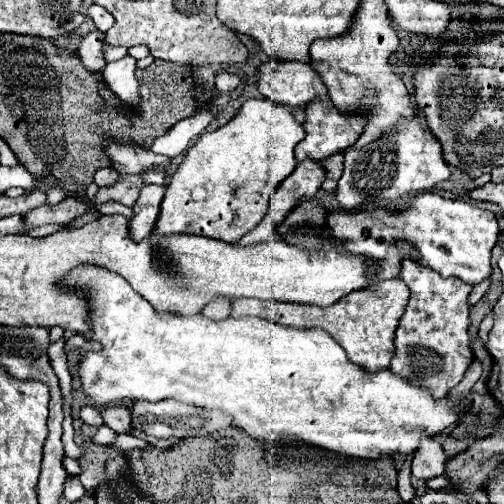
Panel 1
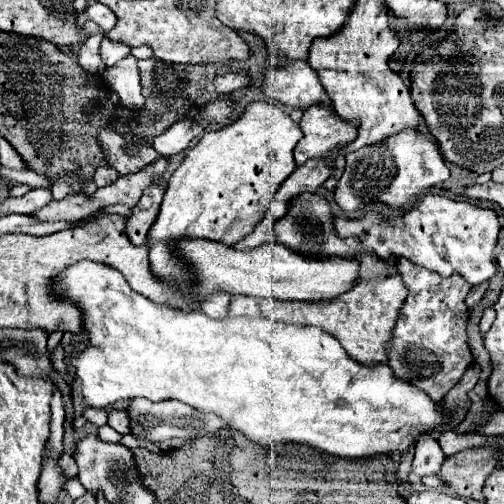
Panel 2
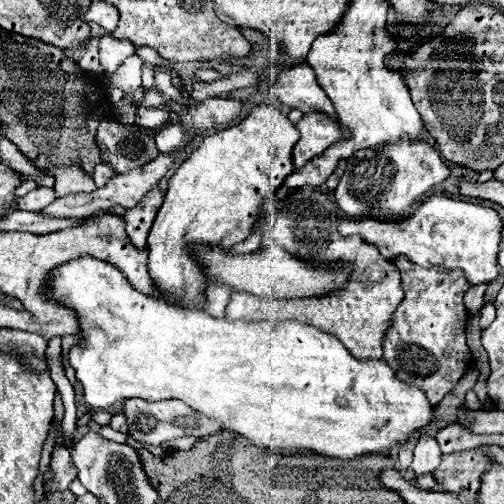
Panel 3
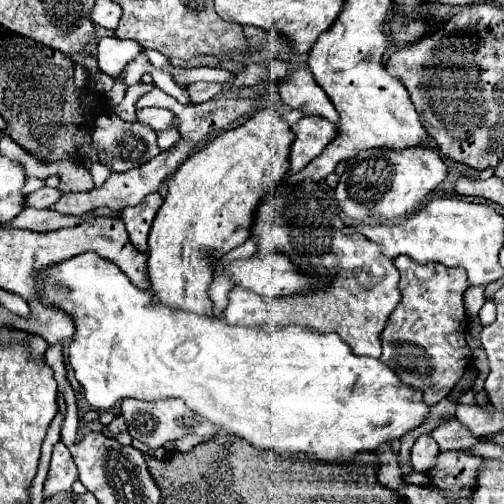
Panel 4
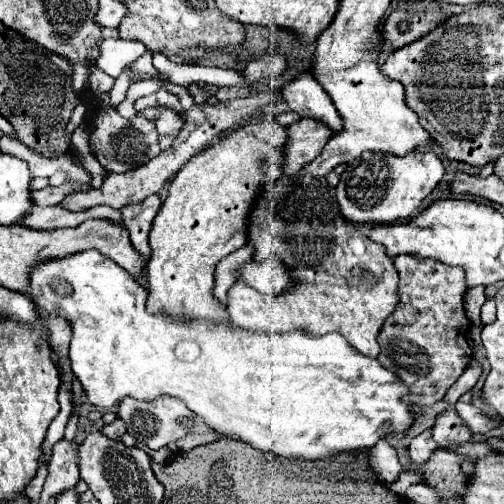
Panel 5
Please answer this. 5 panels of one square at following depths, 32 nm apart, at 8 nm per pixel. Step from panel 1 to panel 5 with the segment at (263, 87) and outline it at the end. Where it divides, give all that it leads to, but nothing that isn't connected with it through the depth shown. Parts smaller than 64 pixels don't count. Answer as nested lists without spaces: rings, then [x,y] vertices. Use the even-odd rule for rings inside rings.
[[[300,72],[300,76],[296,76],[290,86],[284,86],[282,98],[292,112],[300,114],[300,118],[320,120],[332,130],[332,134],[342,132],[342,118],[336,106],[310,72]]]

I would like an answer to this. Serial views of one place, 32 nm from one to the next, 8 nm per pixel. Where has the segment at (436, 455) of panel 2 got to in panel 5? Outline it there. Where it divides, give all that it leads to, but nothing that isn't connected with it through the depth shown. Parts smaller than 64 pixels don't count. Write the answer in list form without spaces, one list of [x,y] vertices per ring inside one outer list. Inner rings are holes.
[[[424,430],[422,434],[418,434],[418,436],[412,438],[412,442],[410,442],[410,446],[408,446],[408,456],[410,456],[414,462],[422,464],[422,462],[426,462],[426,460],[430,458],[430,454],[432,454],[434,450],[436,450],[436,442],[434,442],[434,438],[432,438],[432,430]]]

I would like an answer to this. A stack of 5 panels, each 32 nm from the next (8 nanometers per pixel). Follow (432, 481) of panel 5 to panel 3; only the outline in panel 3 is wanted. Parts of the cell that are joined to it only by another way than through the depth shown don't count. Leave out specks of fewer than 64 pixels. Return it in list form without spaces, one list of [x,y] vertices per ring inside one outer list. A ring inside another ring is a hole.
[[[476,450],[444,454],[440,468],[434,472],[434,480],[444,488],[444,492],[458,496],[460,500],[474,500],[480,490],[480,476],[488,466],[488,458]]]

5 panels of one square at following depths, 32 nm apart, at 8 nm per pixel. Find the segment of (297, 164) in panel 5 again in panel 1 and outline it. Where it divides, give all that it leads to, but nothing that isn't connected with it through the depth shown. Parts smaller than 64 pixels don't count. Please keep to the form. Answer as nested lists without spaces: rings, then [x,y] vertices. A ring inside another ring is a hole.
[[[318,98],[318,100],[312,100],[312,104],[308,104],[308,108],[306,108],[306,120],[304,120],[302,128],[304,128],[306,136],[296,146],[296,162],[304,162],[308,158],[312,158],[312,160],[324,160],[330,154],[346,150],[348,146],[352,146],[358,140],[358,136],[360,136],[360,132],[364,128],[364,118],[356,116],[356,114],[352,114],[352,116],[346,118],[344,114],[340,114],[334,108],[334,104],[330,102],[330,98]]]

